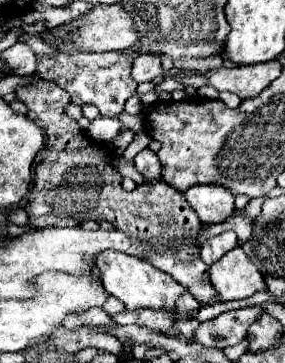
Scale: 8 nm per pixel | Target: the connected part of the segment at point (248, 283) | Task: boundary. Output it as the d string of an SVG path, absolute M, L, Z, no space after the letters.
M234 248L210 266L212 286L220 302L248 298L258 290L266 288L266 282L242 248Z

